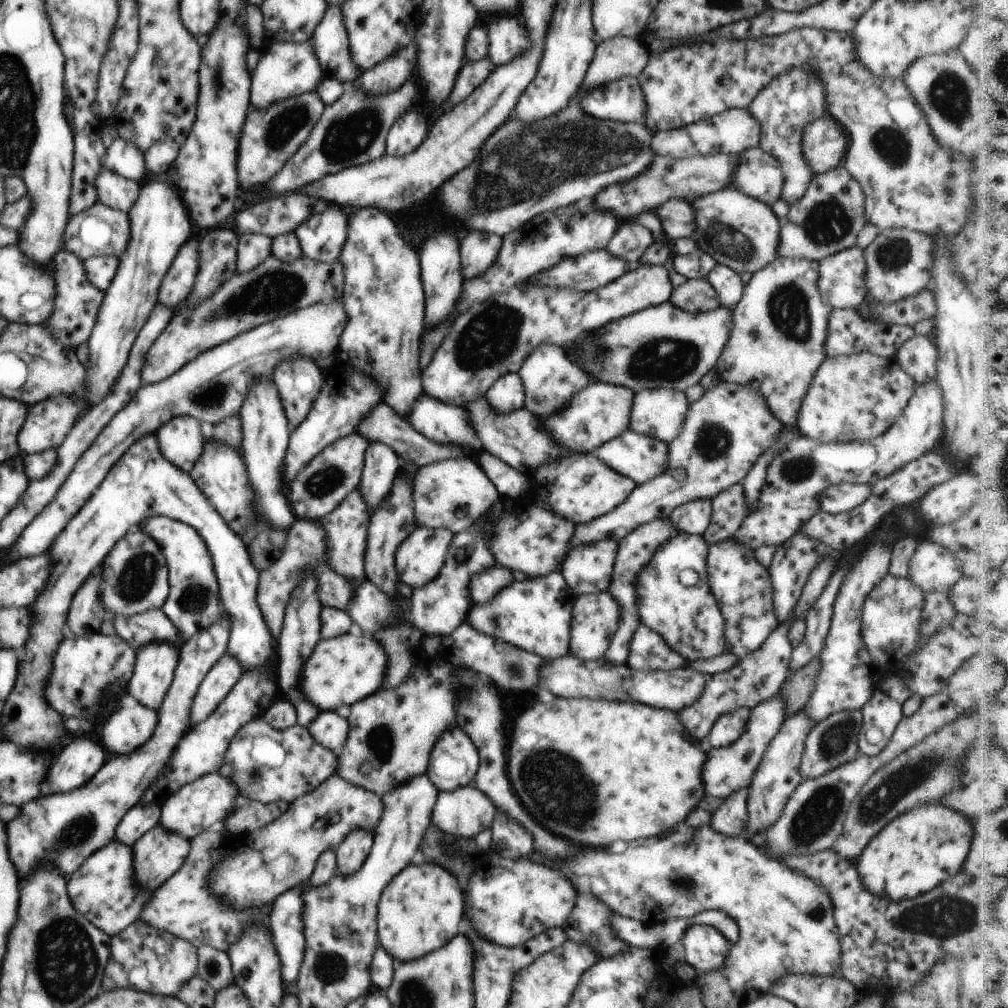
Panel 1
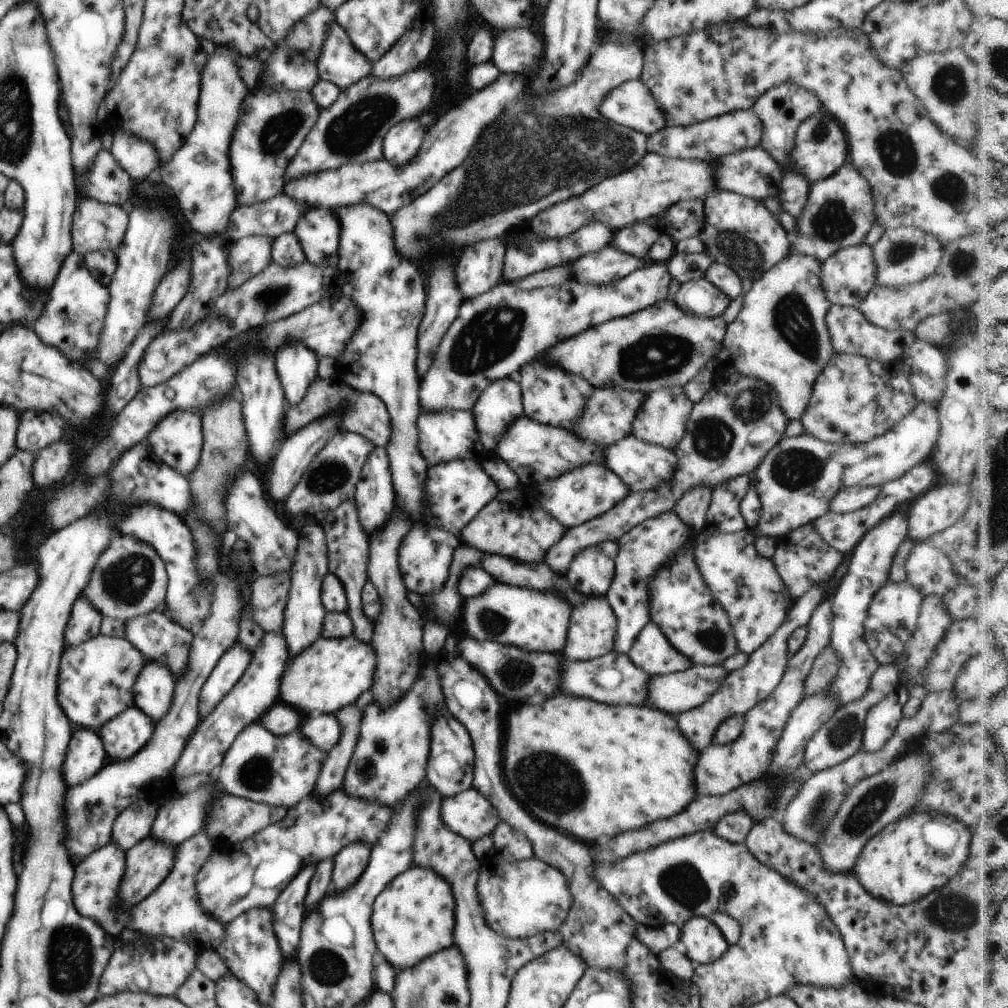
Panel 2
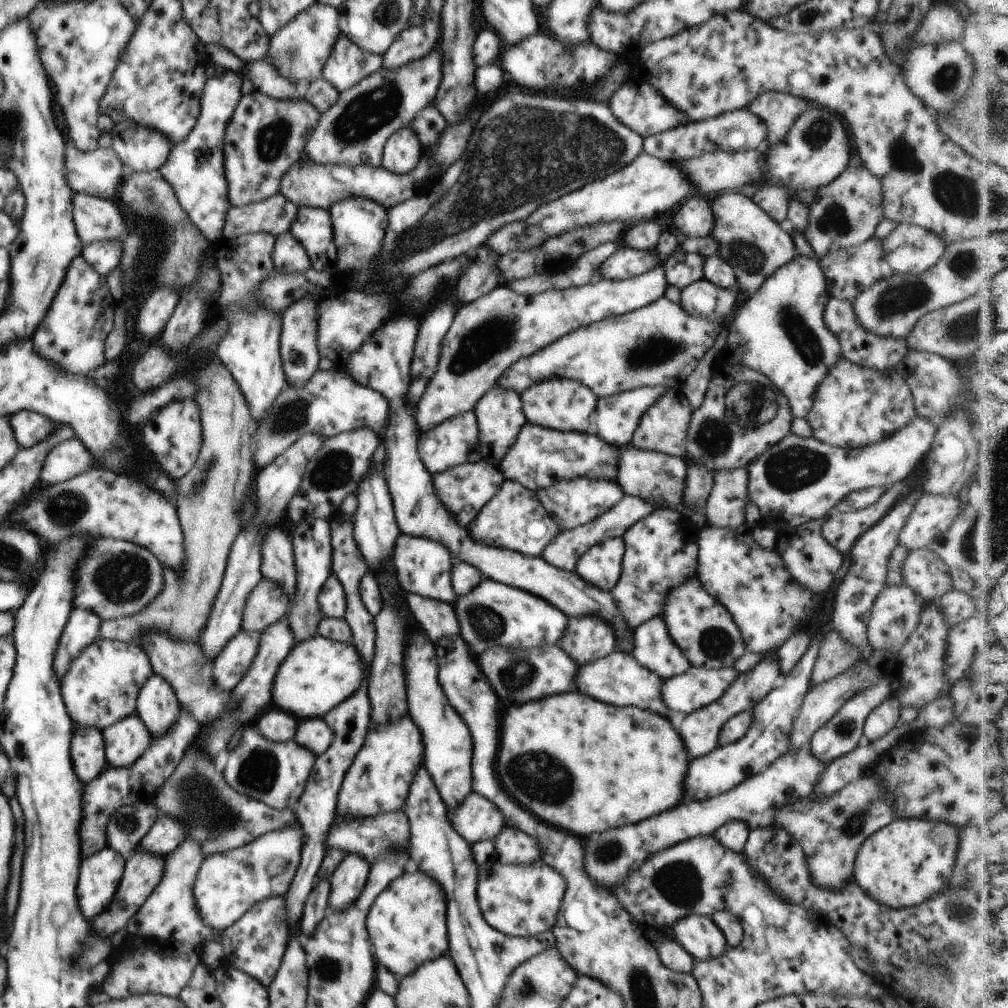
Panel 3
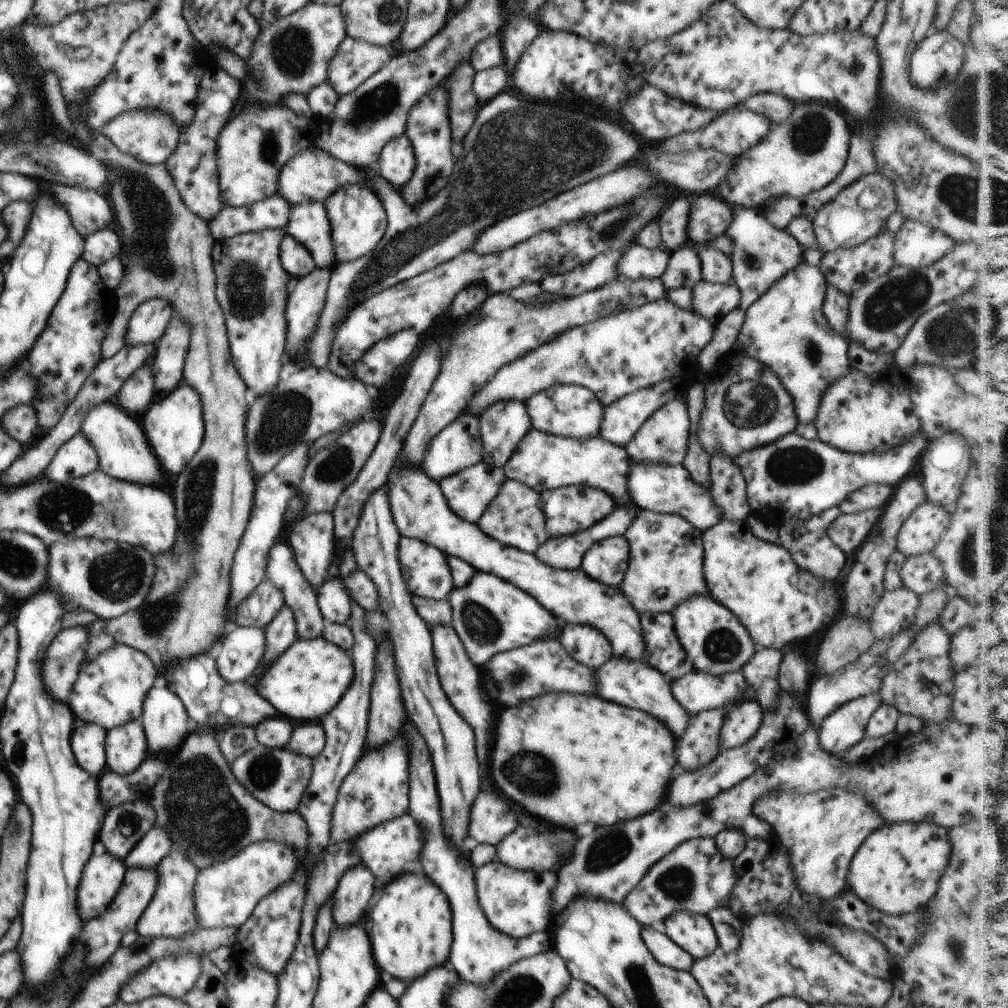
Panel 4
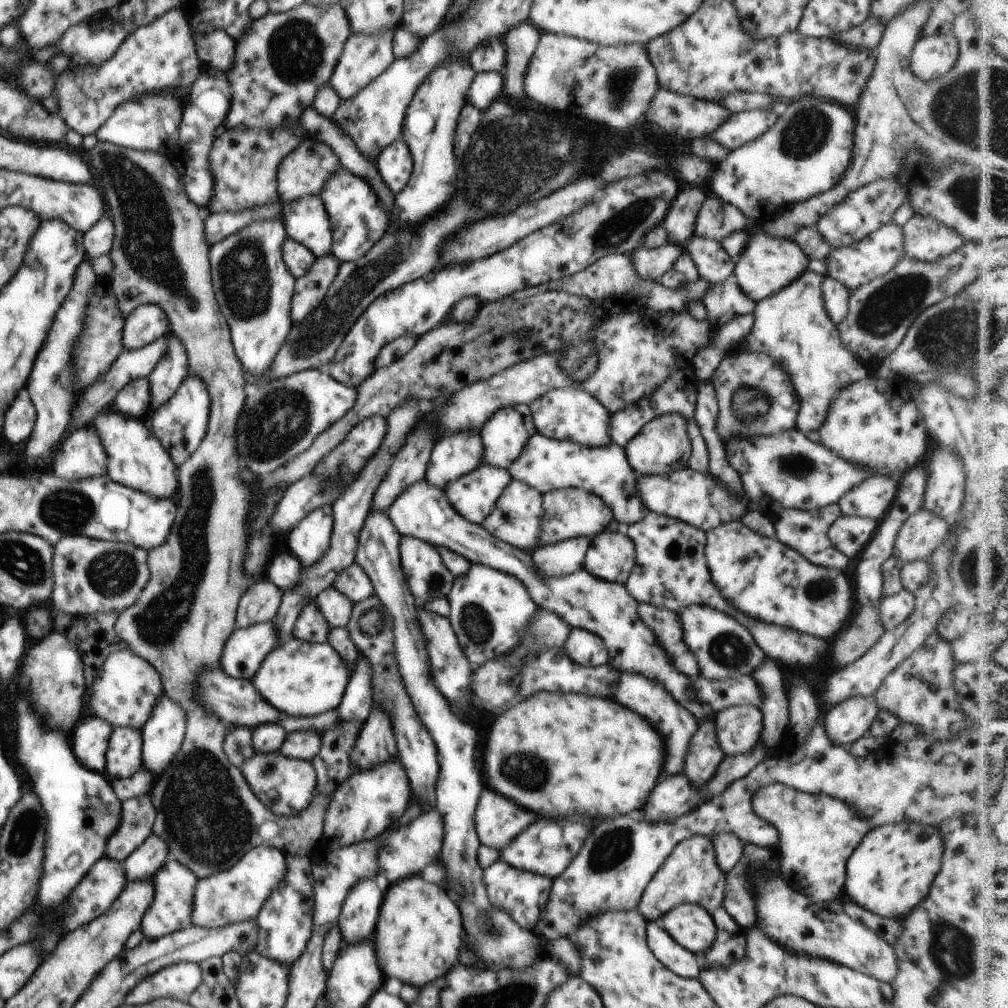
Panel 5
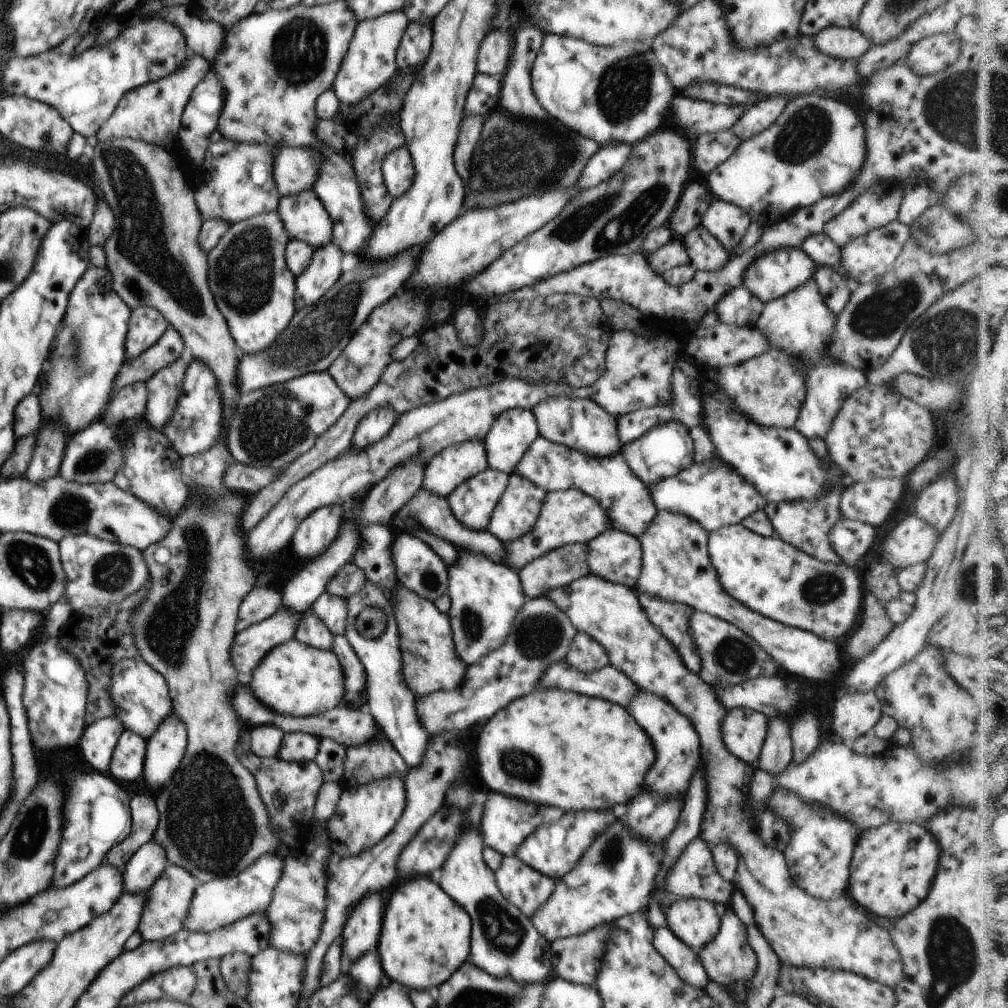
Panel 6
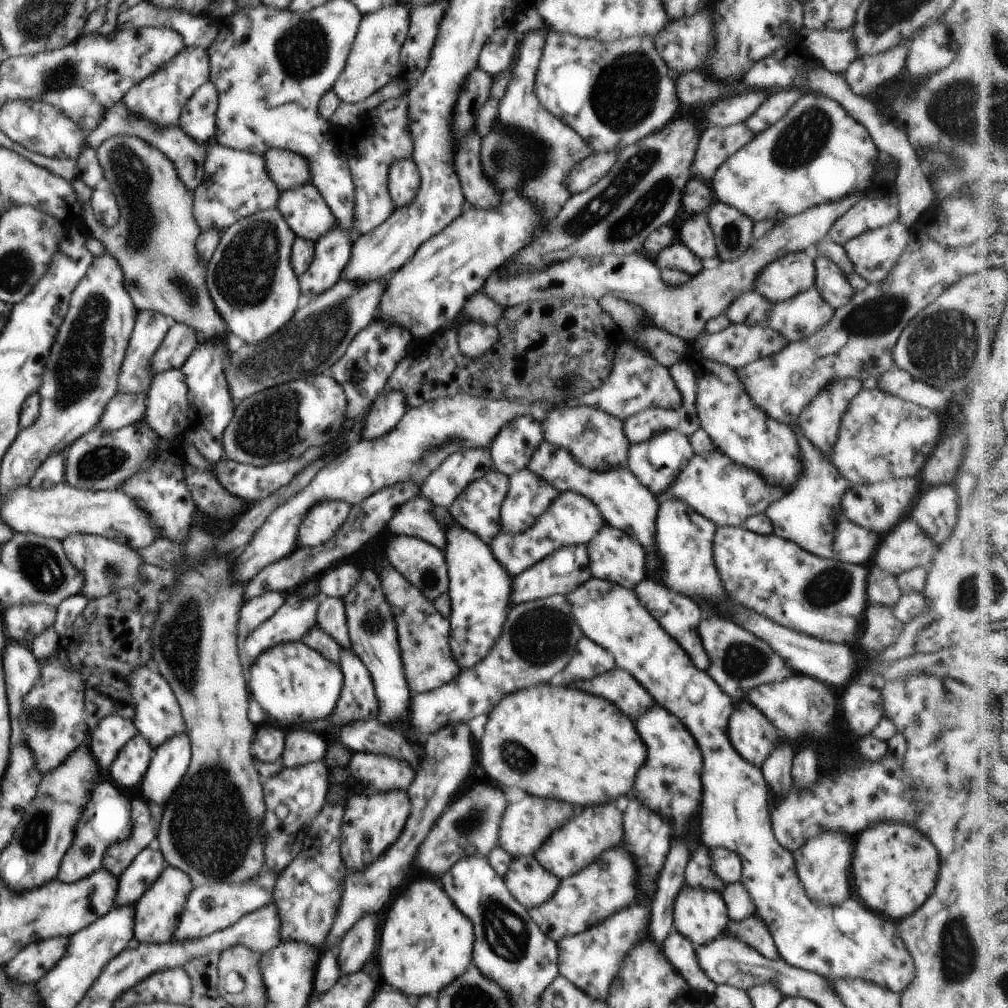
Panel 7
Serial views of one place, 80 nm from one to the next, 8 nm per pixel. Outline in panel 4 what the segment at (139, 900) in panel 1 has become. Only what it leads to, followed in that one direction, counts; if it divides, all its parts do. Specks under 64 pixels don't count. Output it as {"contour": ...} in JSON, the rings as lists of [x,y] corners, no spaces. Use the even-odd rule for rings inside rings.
{"contour":[[[106,852],[102,856],[92,856],[82,872],[78,886],[78,914],[82,898],[82,920],[90,920],[102,914],[114,900],[122,886],[127,868],[123,859]],[[96,878],[96,880],[94,880]],[[96,882],[96,886],[94,886]]]}

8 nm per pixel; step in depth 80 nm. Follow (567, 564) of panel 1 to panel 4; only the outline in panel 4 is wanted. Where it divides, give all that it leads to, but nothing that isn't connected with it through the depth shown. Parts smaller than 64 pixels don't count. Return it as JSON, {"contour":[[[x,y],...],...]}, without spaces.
{"contour":[[[610,536],[595,542],[584,554],[581,569],[591,579],[608,586],[619,587],[629,565],[627,538]]]}

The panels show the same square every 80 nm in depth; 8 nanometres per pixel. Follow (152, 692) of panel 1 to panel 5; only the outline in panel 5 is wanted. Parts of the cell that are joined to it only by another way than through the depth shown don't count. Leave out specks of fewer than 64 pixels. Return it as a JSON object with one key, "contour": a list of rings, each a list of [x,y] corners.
{"contour":[[[163,696],[143,724],[143,769],[159,778],[180,752],[186,730],[186,715],[176,701]]]}

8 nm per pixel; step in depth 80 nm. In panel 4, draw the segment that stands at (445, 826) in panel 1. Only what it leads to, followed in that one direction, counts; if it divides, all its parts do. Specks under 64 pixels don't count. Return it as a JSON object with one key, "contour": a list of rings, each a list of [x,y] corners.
{"contour":[[[482,790],[472,806],[470,816],[470,836],[476,842],[486,844],[498,844],[506,838],[506,834],[512,834],[519,824],[517,814],[510,808],[514,804],[502,800],[496,796],[496,792]]]}

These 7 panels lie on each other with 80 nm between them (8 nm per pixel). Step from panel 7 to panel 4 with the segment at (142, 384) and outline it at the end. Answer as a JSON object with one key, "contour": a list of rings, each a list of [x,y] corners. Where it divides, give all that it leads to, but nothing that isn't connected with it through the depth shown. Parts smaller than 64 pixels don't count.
{"contour":[[[148,300],[138,306],[126,323],[125,344],[156,344],[171,323],[172,312],[173,307],[170,308],[170,303],[165,300]]]}

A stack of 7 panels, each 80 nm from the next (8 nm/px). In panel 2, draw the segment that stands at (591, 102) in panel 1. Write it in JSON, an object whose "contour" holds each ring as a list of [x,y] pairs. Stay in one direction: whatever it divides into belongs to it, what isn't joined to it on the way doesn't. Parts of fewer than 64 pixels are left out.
{"contour":[[[640,80],[626,82],[612,90],[600,106],[600,112],[622,126],[644,132],[646,136],[666,126],[662,110]]]}

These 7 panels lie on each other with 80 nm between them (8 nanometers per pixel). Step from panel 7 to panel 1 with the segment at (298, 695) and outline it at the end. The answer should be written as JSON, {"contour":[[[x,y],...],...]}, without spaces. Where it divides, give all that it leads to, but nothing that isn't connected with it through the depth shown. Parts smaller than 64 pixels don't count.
{"contour":[[[352,630],[342,636],[320,639],[301,668],[301,690],[305,699],[320,711],[335,711],[342,706],[354,705],[374,694],[384,676],[386,654],[372,635]]]}

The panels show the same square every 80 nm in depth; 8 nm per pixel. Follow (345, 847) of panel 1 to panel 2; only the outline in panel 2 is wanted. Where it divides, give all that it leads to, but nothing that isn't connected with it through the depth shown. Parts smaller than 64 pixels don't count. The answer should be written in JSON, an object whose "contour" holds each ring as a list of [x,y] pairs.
{"contour":[[[350,844],[348,848],[344,848],[334,860],[334,874],[332,874],[334,890],[344,892],[346,888],[352,888],[354,882],[362,876],[368,858],[370,848],[366,848],[364,844]]]}

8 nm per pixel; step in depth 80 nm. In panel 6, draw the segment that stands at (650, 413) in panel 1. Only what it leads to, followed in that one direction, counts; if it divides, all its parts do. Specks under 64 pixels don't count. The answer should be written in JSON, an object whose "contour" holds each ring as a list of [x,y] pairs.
{"contour":[[[674,421],[657,424],[634,442],[623,444],[620,454],[630,470],[646,486],[650,486],[662,482],[665,478],[673,477],[693,463],[695,452],[689,431],[684,425]]]}

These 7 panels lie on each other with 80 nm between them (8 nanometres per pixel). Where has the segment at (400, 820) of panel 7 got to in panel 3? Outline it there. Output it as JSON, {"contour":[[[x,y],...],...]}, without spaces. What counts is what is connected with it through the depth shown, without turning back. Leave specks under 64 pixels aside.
{"contour":[[[408,716],[400,722],[378,726],[374,730],[370,726],[365,738],[350,770],[346,772],[341,788],[342,794],[338,798],[338,816],[350,820],[400,810],[408,798],[410,780],[414,778],[414,772],[422,762],[424,754],[422,734],[416,730],[414,722]]]}

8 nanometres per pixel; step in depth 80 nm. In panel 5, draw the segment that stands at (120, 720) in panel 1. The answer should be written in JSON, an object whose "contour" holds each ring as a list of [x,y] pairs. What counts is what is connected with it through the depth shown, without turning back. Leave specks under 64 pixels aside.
{"contour":[[[116,727],[109,742],[110,750],[106,752],[106,758],[108,758],[106,772],[112,778],[130,778],[134,773],[143,769],[143,736],[138,729]]]}

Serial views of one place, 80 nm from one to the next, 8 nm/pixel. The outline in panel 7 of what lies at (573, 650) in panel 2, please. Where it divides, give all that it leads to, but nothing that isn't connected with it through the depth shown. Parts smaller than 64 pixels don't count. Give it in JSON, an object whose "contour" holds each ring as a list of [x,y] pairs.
{"contour":[[[583,636],[577,644],[576,654],[563,670],[564,682],[584,682],[592,680],[616,667],[611,652]]]}

